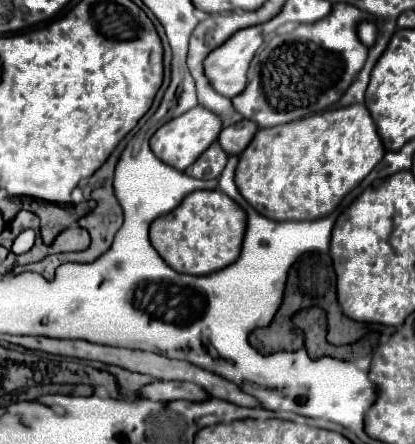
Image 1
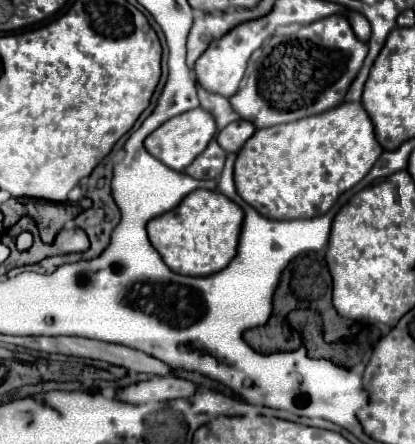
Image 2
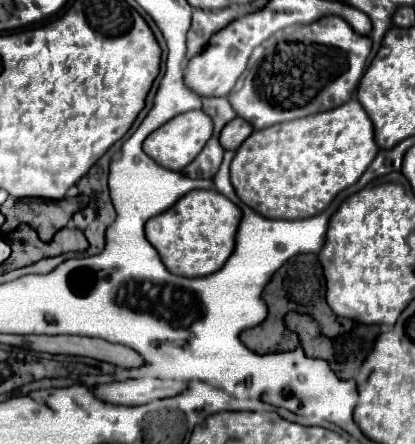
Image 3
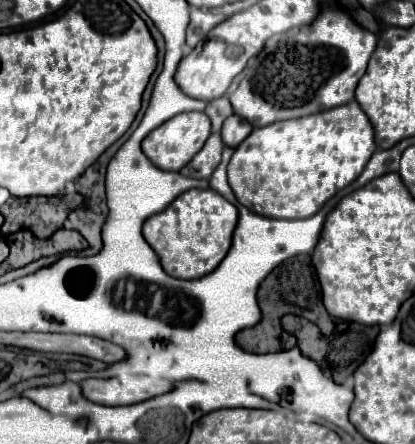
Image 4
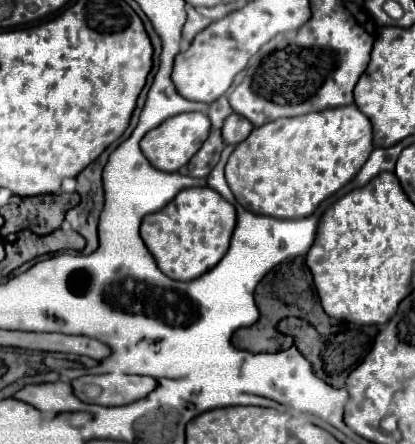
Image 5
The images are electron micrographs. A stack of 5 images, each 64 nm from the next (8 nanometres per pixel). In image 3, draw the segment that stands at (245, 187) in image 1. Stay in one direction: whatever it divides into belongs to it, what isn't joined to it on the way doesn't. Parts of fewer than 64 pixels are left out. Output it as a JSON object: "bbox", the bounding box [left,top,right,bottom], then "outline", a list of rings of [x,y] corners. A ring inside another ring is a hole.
{"bbox":[230,100,378,218],"outline":[[[358,100],[316,116],[252,132],[238,148],[230,178],[238,198],[266,218],[310,218],[328,208],[338,192],[358,182],[378,154],[374,128]]]}

